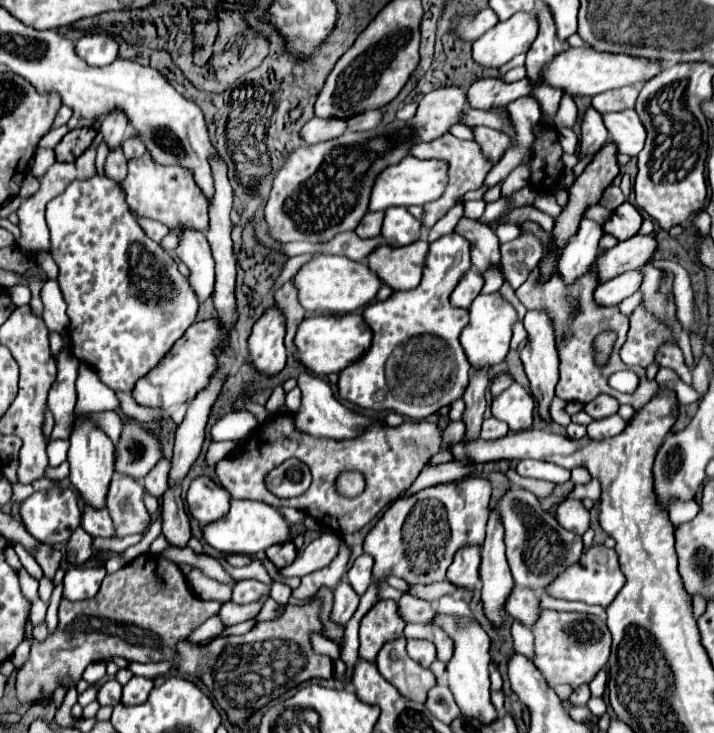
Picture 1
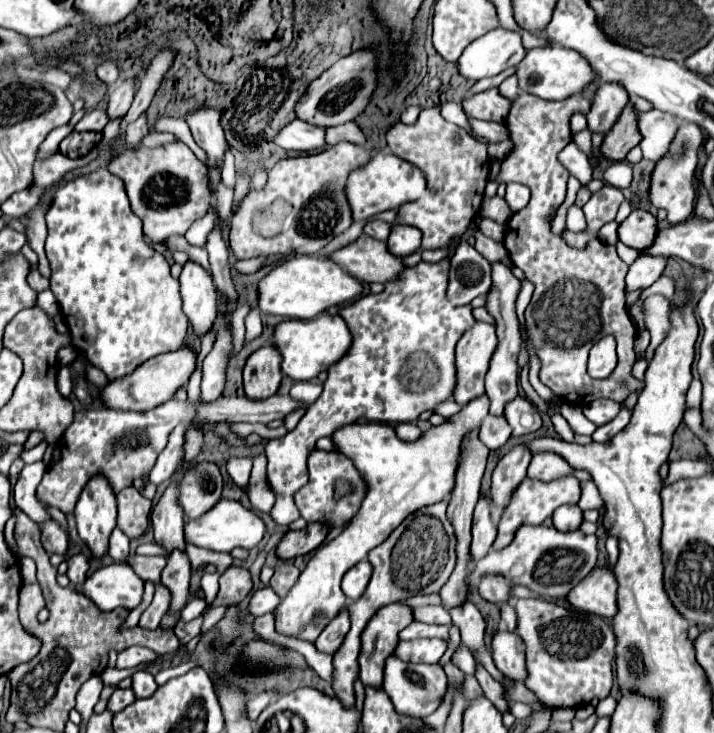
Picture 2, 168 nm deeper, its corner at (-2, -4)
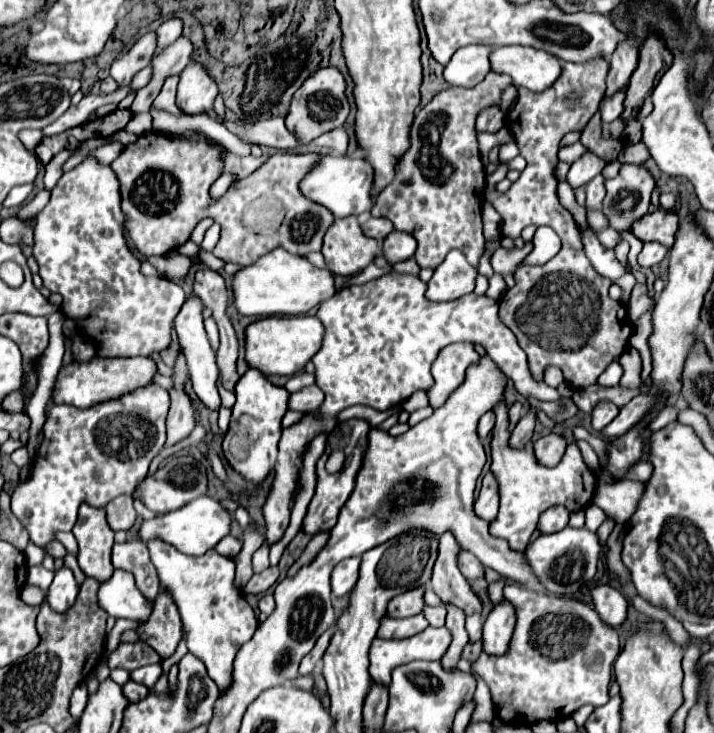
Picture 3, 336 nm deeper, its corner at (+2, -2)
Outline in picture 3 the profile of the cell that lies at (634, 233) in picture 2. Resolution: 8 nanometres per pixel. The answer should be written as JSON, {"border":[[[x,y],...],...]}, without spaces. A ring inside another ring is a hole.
{"border":[[[655,210],[653,214],[643,216],[635,222],[635,236],[641,242],[661,242],[663,246],[671,248],[675,242],[675,232],[679,228],[679,218],[671,210]]]}

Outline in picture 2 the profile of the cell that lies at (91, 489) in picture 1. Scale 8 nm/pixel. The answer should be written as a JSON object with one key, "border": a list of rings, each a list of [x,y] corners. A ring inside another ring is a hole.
{"border":[[[95,474],[83,488],[75,504],[75,520],[81,540],[91,548],[93,556],[107,552],[107,536],[115,528],[117,504],[105,474]]]}

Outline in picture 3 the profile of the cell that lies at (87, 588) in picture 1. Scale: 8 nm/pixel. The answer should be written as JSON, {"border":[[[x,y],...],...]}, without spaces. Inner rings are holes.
{"border":[[[115,570],[113,578],[99,586],[99,606],[113,618],[139,622],[145,622],[153,610],[153,602],[137,590],[135,578],[125,570]]]}

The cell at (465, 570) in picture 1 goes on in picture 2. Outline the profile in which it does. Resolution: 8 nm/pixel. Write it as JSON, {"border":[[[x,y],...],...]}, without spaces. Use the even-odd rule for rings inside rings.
{"border":[[[481,498],[479,504],[475,506],[475,514],[473,514],[473,538],[471,538],[471,546],[469,546],[469,554],[471,554],[473,562],[481,560],[489,552],[495,536],[497,536],[497,530],[491,522],[489,498]]]}

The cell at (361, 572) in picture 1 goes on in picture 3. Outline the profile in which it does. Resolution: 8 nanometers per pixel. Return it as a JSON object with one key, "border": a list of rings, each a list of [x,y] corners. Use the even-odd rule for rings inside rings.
{"border":[[[347,558],[341,560],[335,570],[331,572],[331,588],[333,588],[333,596],[345,596],[353,590],[353,586],[357,584],[357,576],[359,576],[359,564],[361,558]]]}

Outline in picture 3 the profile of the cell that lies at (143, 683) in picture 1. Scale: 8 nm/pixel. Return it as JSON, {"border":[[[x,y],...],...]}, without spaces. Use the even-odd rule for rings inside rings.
{"border":[[[149,664],[149,666],[141,666],[137,670],[131,672],[131,680],[139,682],[139,684],[145,684],[147,688],[153,688],[155,682],[159,680],[161,676],[161,664]]]}

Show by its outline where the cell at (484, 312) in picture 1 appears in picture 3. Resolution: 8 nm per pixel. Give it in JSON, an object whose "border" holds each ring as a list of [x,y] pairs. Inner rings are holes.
{"border":[[[469,342],[451,344],[439,352],[437,360],[431,366],[433,386],[427,390],[427,398],[433,408],[443,406],[447,396],[463,384],[465,370],[473,362],[477,362],[477,358],[479,358],[479,354],[475,352],[473,344],[469,344]]]}

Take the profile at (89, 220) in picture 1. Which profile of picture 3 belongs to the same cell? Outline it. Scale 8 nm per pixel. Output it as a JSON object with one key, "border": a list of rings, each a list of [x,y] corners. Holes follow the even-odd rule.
{"border":[[[87,156],[77,168],[73,168],[71,172],[63,174],[57,182],[57,186],[51,190],[51,200],[47,202],[47,206],[37,214],[35,218],[35,246],[33,246],[33,258],[39,264],[39,276],[43,280],[43,286],[49,288],[51,292],[59,292],[63,296],[63,314],[73,318],[75,322],[83,324],[83,332],[89,338],[95,338],[97,344],[97,354],[99,356],[149,356],[151,352],[161,352],[169,346],[171,340],[171,328],[173,328],[173,318],[177,316],[177,312],[181,310],[183,302],[185,302],[185,292],[181,290],[181,286],[177,286],[171,280],[163,280],[159,276],[149,276],[145,278],[139,272],[141,262],[133,256],[133,252],[127,248],[125,236],[123,236],[123,224],[125,224],[125,216],[121,212],[121,194],[119,194],[119,180],[115,176],[115,172],[111,170],[111,166],[103,166],[97,158]]]}

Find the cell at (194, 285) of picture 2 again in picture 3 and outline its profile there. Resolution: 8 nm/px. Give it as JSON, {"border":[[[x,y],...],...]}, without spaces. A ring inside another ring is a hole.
{"border":[[[191,296],[181,312],[177,314],[175,318],[175,332],[179,336],[179,344],[183,346],[183,354],[187,358],[187,366],[189,366],[189,376],[191,376],[191,384],[193,384],[193,390],[197,394],[197,398],[211,410],[211,412],[217,412],[221,408],[221,396],[219,396],[219,390],[217,390],[217,380],[219,380],[219,368],[215,366],[215,352],[211,350],[209,342],[207,342],[207,334],[205,334],[205,328],[203,328],[203,316],[201,316],[201,310],[203,310],[203,304],[199,302],[199,298]]]}

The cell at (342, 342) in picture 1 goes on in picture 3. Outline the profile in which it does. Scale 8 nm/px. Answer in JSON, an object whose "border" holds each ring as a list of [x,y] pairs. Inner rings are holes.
{"border":[[[267,316],[245,328],[245,362],[261,374],[293,376],[317,354],[323,342],[323,324],[315,316]]]}

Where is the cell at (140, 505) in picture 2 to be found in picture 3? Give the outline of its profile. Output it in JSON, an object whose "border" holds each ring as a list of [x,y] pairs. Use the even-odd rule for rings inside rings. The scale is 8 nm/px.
{"border":[[[117,496],[115,500],[111,500],[105,506],[105,516],[107,516],[107,524],[111,530],[129,530],[135,520],[137,520],[137,512],[133,508],[133,498],[131,496]]]}

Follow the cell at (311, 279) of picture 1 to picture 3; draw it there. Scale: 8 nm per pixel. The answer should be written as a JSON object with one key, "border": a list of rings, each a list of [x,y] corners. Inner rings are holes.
{"border":[[[275,248],[253,264],[235,272],[231,292],[233,304],[243,316],[297,316],[307,314],[311,308],[331,298],[335,294],[335,282],[329,270],[319,270],[307,258],[287,254],[283,248]]]}

